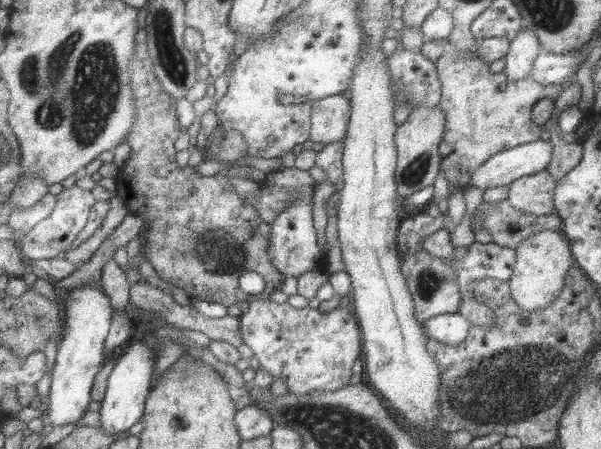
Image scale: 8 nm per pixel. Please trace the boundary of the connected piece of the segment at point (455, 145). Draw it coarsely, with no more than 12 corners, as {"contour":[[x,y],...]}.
{"contour":[[450,45],[434,64],[440,169],[463,189],[492,154],[538,140],[530,108],[564,84],[513,82]]}

